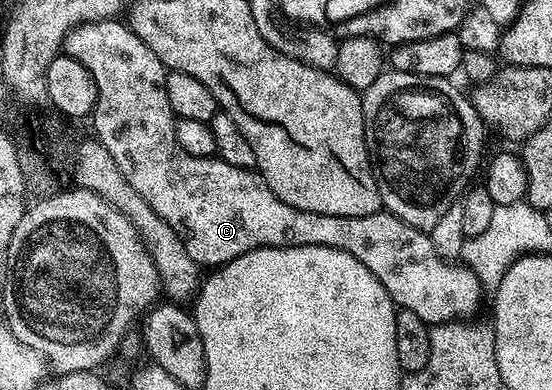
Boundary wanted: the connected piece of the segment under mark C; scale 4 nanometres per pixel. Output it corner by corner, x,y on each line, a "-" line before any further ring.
119,19
106,21
84,21
67,33
63,41
62,52
66,56
77,59
89,75
93,75
93,83
97,83
97,103
93,114
95,121
94,136
113,155
117,167
121,167
121,175
133,183
133,187
177,231
181,243
185,243
185,251
189,251
189,259
193,259
200,267
218,267
228,265
233,259
245,255
254,249
284,249
285,247
333,247
353,255
385,287
399,309
413,311
428,327
450,325
471,319
479,309
479,300
485,293
485,287
473,275
473,271
462,263
442,257
433,247
430,236
424,230
405,223
397,215
380,211
373,215
360,217
342,217
341,215
317,215
309,211
301,211
297,207
289,207
265,183
265,179
255,169
229,167
229,163
220,161
218,156
198,157
189,155
189,151
177,143
175,130
176,115
169,107
169,95
162,84
151,85
147,89
147,69
163,69
161,59
145,47
145,43
131,30
130,24

